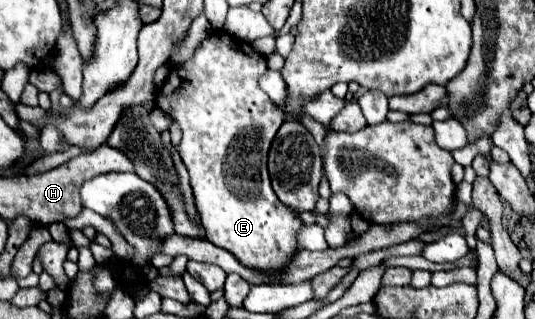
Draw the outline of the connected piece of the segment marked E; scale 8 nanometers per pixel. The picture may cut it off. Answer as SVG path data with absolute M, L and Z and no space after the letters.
M213 32L209 34L209 38L205 38L193 52L193 56L175 66L167 80L163 82L163 86L159 88L159 94L155 96L155 106L161 108L165 114L169 114L181 128L181 142L177 146L187 170L189 170L189 178L191 178L191 188L193 188L193 196L195 196L195 206L197 206L197 212L199 212L199 218L201 218L201 226L205 228L207 232L207 240L229 250L231 254L235 254L241 262L245 262L245 266L253 266L255 270L265 270L265 272L277 272L277 270L283 270L285 262L289 262L289 258L297 252L297 242L295 242L295 234L301 226L301 220L297 218L297 214L293 210L289 210L287 206L283 206L277 198L277 194L273 194L273 188L271 188L271 180L269 180L269 172L267 172L267 152L269 152L269 146L279 130L279 126L283 124L285 120L285 112L259 88L259 76L267 72L267 60L265 56L261 56L259 52L253 50L251 44L247 42L237 42L237 38L229 36L227 32Z

